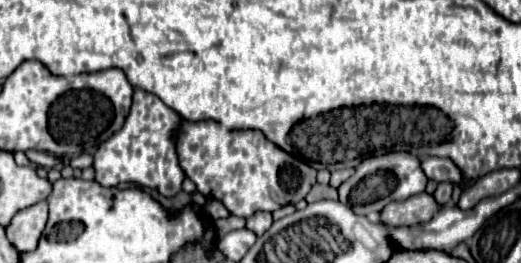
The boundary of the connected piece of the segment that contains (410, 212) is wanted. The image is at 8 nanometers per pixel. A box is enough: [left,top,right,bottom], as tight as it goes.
[382,192,442,226]

